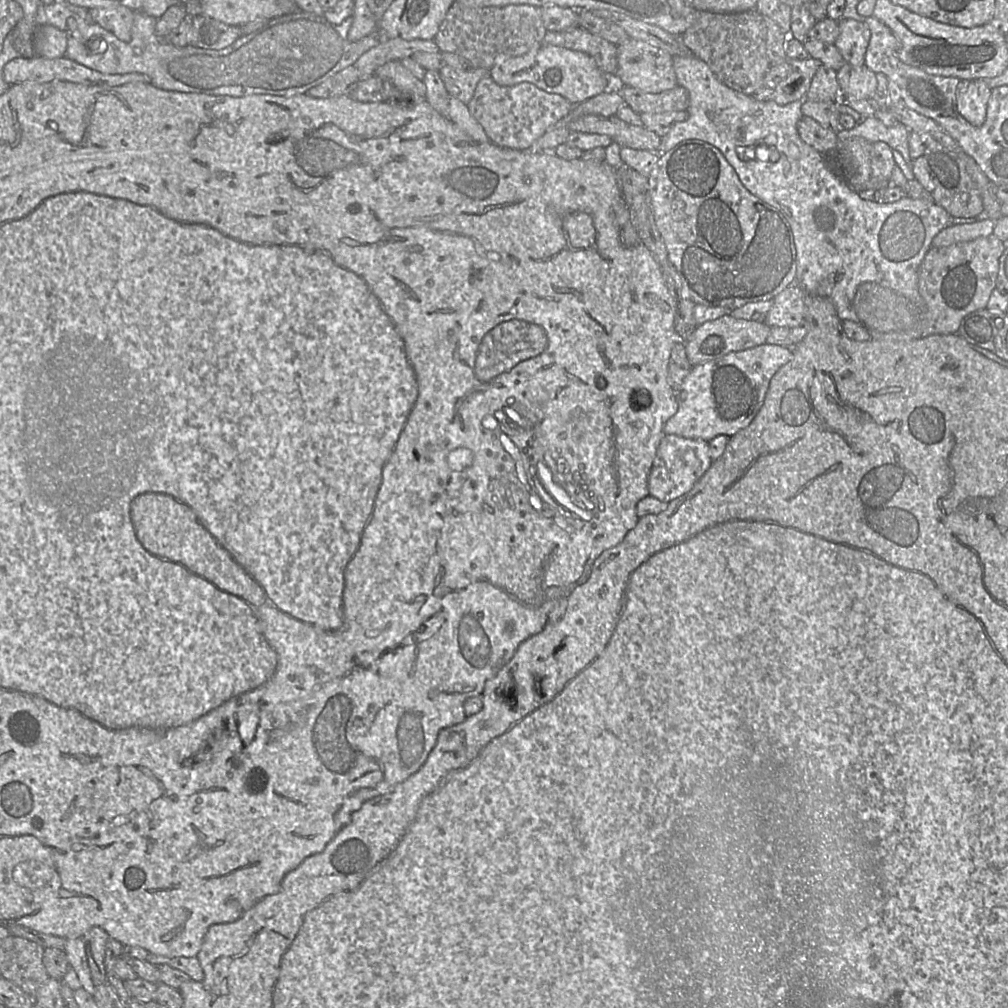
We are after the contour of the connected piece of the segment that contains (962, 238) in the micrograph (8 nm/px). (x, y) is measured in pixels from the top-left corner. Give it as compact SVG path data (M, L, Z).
M985 219L973 223L952 224L941 230L933 239L932 247L947 247L993 234L996 221Z

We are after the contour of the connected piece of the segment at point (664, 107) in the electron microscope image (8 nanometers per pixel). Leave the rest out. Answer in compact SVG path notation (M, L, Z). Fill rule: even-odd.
M620 86L618 91L636 113L663 113L687 110L690 102L689 92L683 86L661 93L648 93L631 86Z

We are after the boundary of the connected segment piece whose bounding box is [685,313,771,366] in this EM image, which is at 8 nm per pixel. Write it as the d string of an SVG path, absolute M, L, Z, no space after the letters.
M725 314L718 319L698 325L691 338L685 343L687 358L692 366L715 360L730 352L750 349L766 342L771 327L766 322L734 318Z

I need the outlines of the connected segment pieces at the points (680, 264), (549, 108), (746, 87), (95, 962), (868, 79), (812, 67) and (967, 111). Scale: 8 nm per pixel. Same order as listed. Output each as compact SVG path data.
M688 139L680 142L667 152L658 154L660 154L659 159L648 176L651 206L657 229L665 243L669 260L680 277L682 296L691 300L694 304L719 306L732 311L747 303L772 300L788 286L796 283L797 250L790 225L780 211L745 188L733 167L717 147L703 140Z
M489 74L478 82L472 99L466 105L491 142L517 150L529 148L574 106L563 96L548 93L527 81L513 86L500 86Z
M755 9L741 13L713 13L696 10L694 22L681 36L684 45L709 66L722 84L746 95L752 95L764 86L765 74L771 66L766 52L767 27L763 16Z
M92 927L82 938L85 942L88 965L95 987L108 983L105 950L109 935L100 927Z
M845 63L837 71L837 79L841 97L869 100L877 89L876 74L865 65L854 67Z
M809 56L806 59L786 59L791 72L774 87L773 101L779 105L785 105L806 97L812 79L822 62Z
M983 79L961 80L957 89L958 112L973 126L983 125L991 94Z

